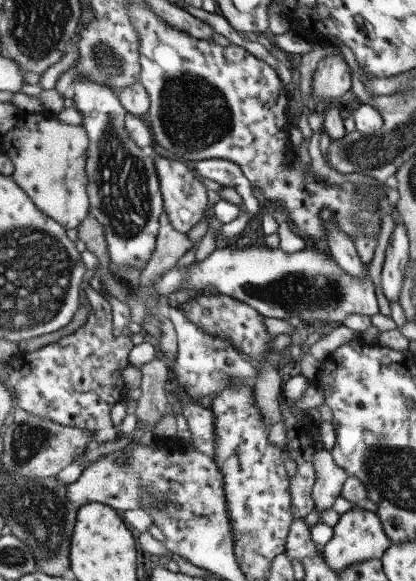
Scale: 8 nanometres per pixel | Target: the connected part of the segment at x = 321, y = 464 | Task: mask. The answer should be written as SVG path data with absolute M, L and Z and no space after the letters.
M324 449L314 454L312 464L316 471L312 498L317 513L326 512L333 508L337 496L342 495L345 482L350 478L350 474L335 461L331 451Z

